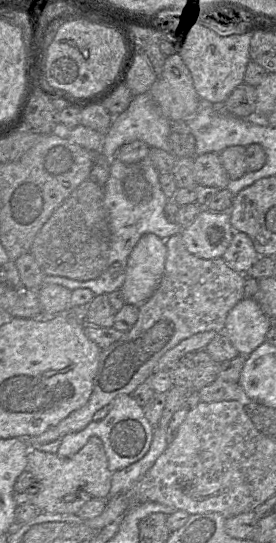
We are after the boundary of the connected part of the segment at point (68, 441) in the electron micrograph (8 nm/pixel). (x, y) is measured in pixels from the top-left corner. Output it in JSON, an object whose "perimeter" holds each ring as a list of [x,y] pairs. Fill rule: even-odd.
{"perimeter":[[[119,395],[109,405],[108,413],[100,420],[91,421],[84,429],[65,435],[61,439],[57,455],[69,457],[77,453],[95,436],[100,438],[108,459],[108,468],[113,473],[140,460],[149,450],[155,427],[146,419],[141,407],[130,395]]]}

